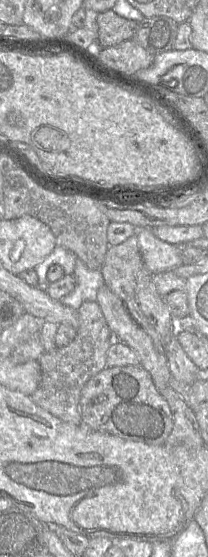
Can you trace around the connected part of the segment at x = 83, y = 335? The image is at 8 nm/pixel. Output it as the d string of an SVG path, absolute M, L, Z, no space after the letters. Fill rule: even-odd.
M86 301L77 310L79 327L73 341L64 347L56 347L51 352L44 352L39 360L41 382L31 395L33 402L58 419L79 425L80 396L84 385L90 378L106 368L107 352L110 345L117 340L105 320L99 304Z

